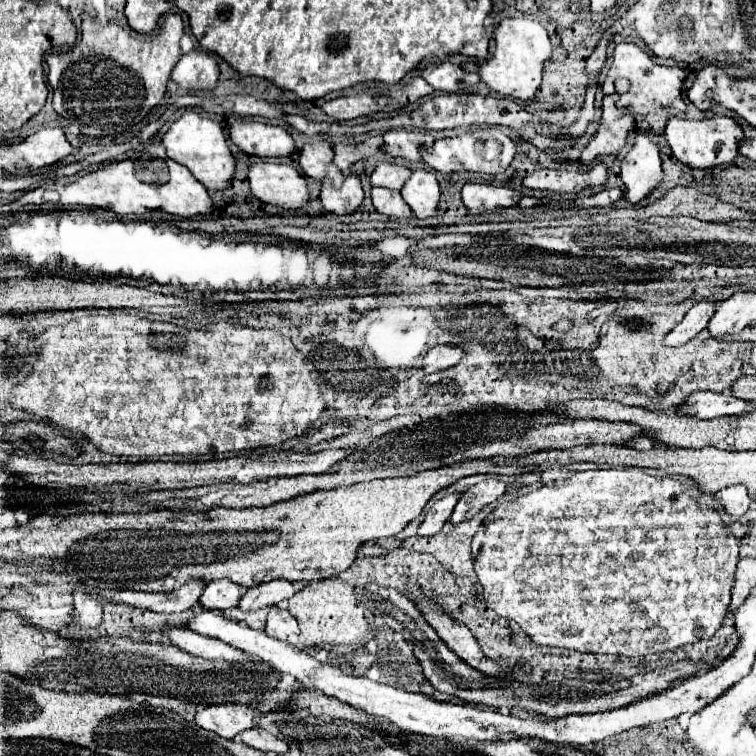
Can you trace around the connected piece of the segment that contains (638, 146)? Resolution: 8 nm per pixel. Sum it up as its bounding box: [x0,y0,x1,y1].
[620,134,664,204]

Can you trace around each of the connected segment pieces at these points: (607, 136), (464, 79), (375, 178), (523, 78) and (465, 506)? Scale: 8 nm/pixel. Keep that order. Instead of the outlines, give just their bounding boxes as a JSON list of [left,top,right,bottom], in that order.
[[580,96,634,164],[422,62,480,92],[370,162,410,190],[464,18,552,100],[442,478,506,534]]

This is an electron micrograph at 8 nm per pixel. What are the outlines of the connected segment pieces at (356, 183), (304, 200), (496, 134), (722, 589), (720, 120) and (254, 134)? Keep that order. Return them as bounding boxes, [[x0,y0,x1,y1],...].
[[320,174,364,214],[248,162,310,212],[422,128,516,176],[472,468,738,658],[664,116,744,170],[230,118,296,158]]

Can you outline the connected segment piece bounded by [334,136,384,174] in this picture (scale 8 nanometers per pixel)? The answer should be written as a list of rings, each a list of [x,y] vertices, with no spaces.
[[[372,136],[368,138],[366,142],[362,144],[336,144],[334,146],[334,164],[344,172],[344,174],[350,174],[350,168],[358,162],[358,160],[364,160],[364,158],[370,158],[374,156],[380,146],[384,144],[382,136]]]

